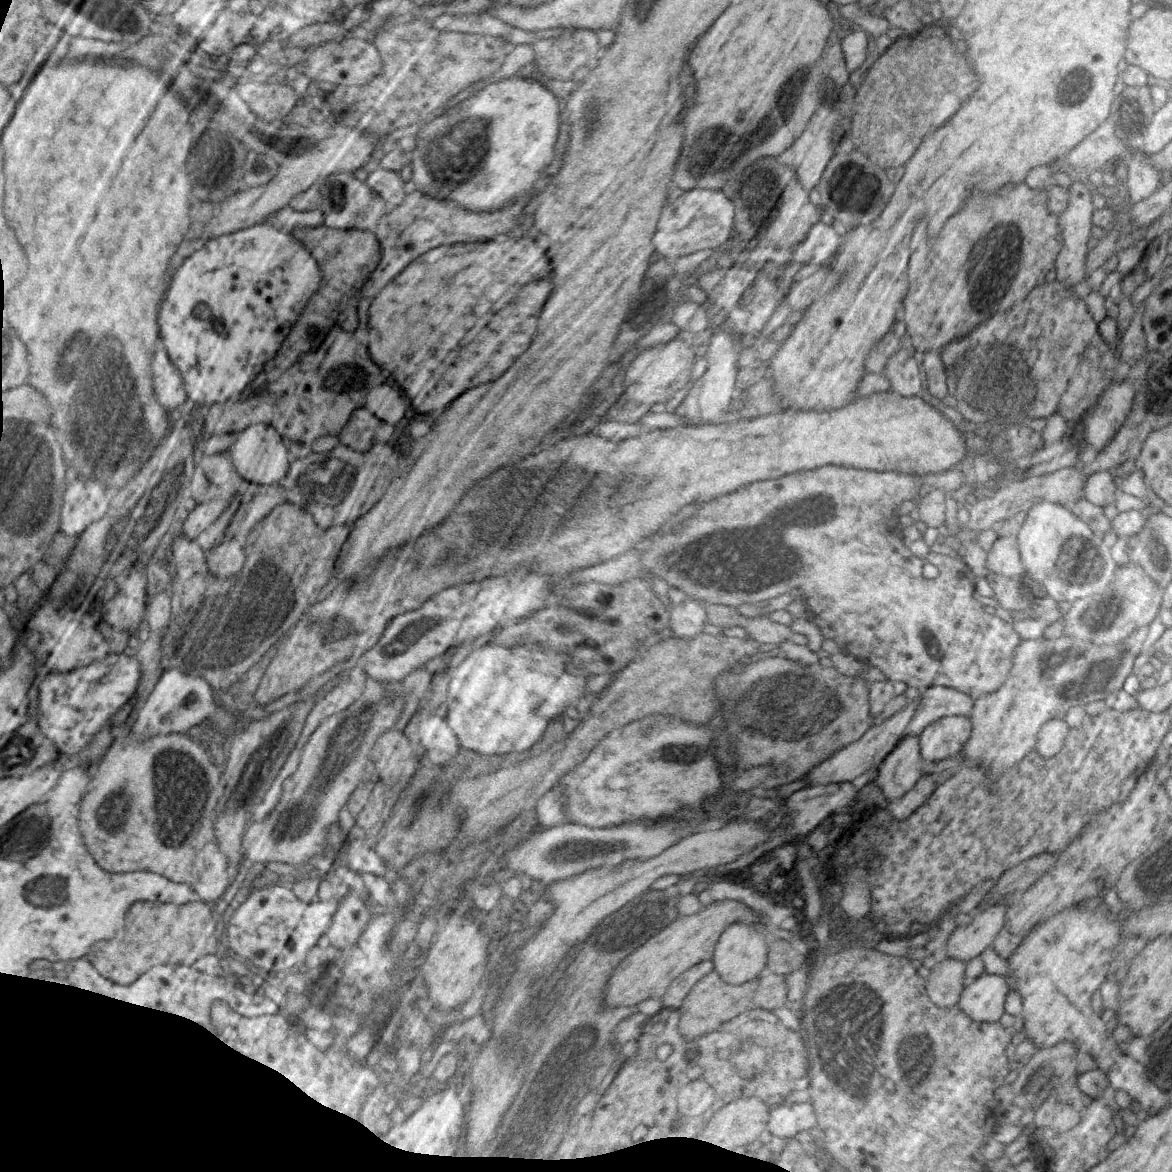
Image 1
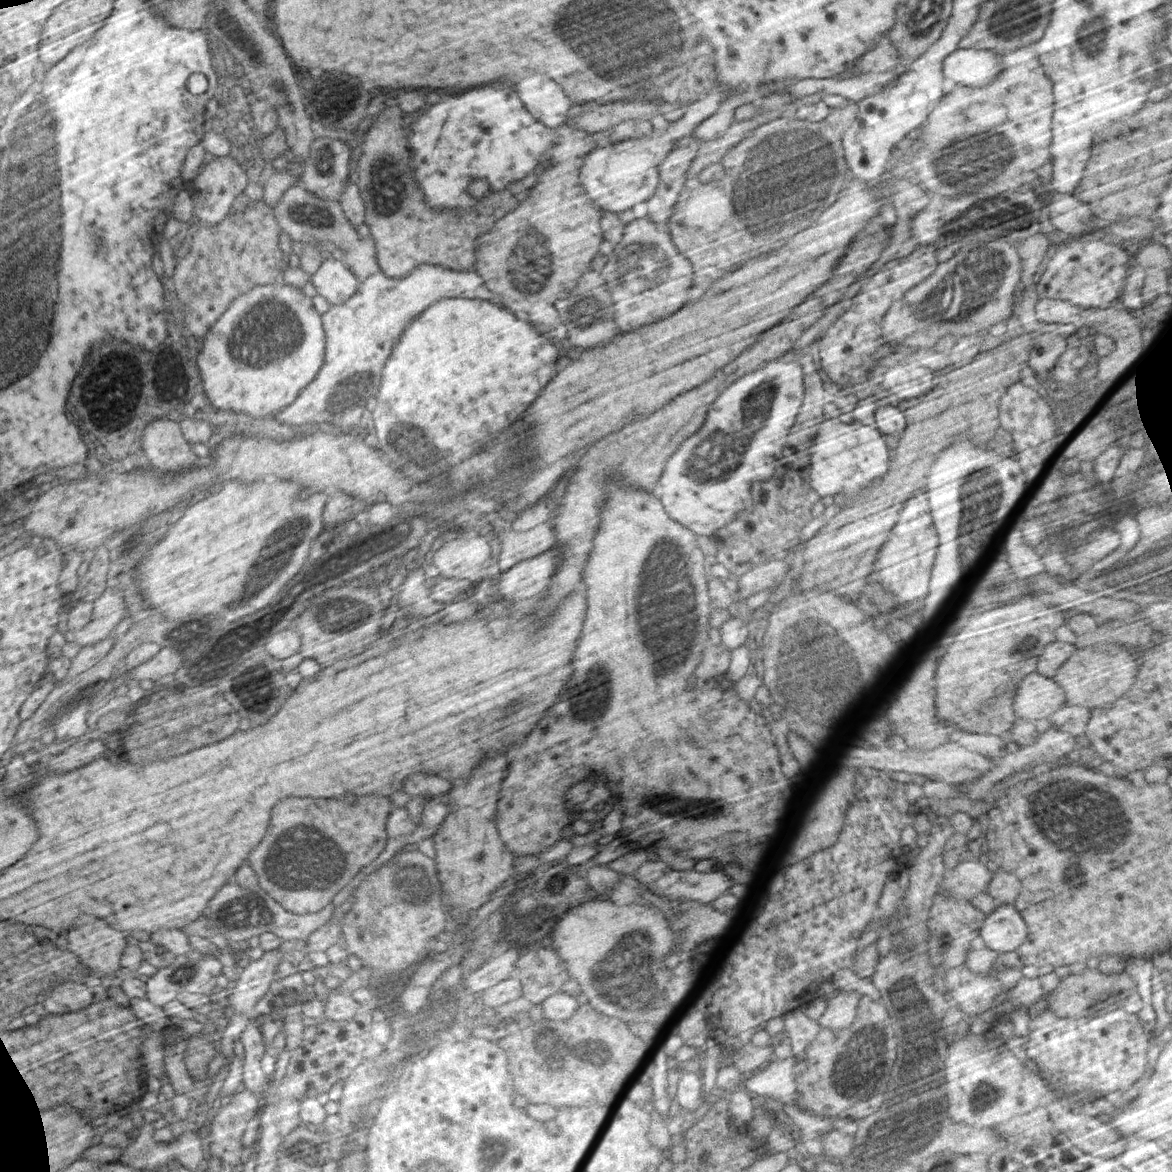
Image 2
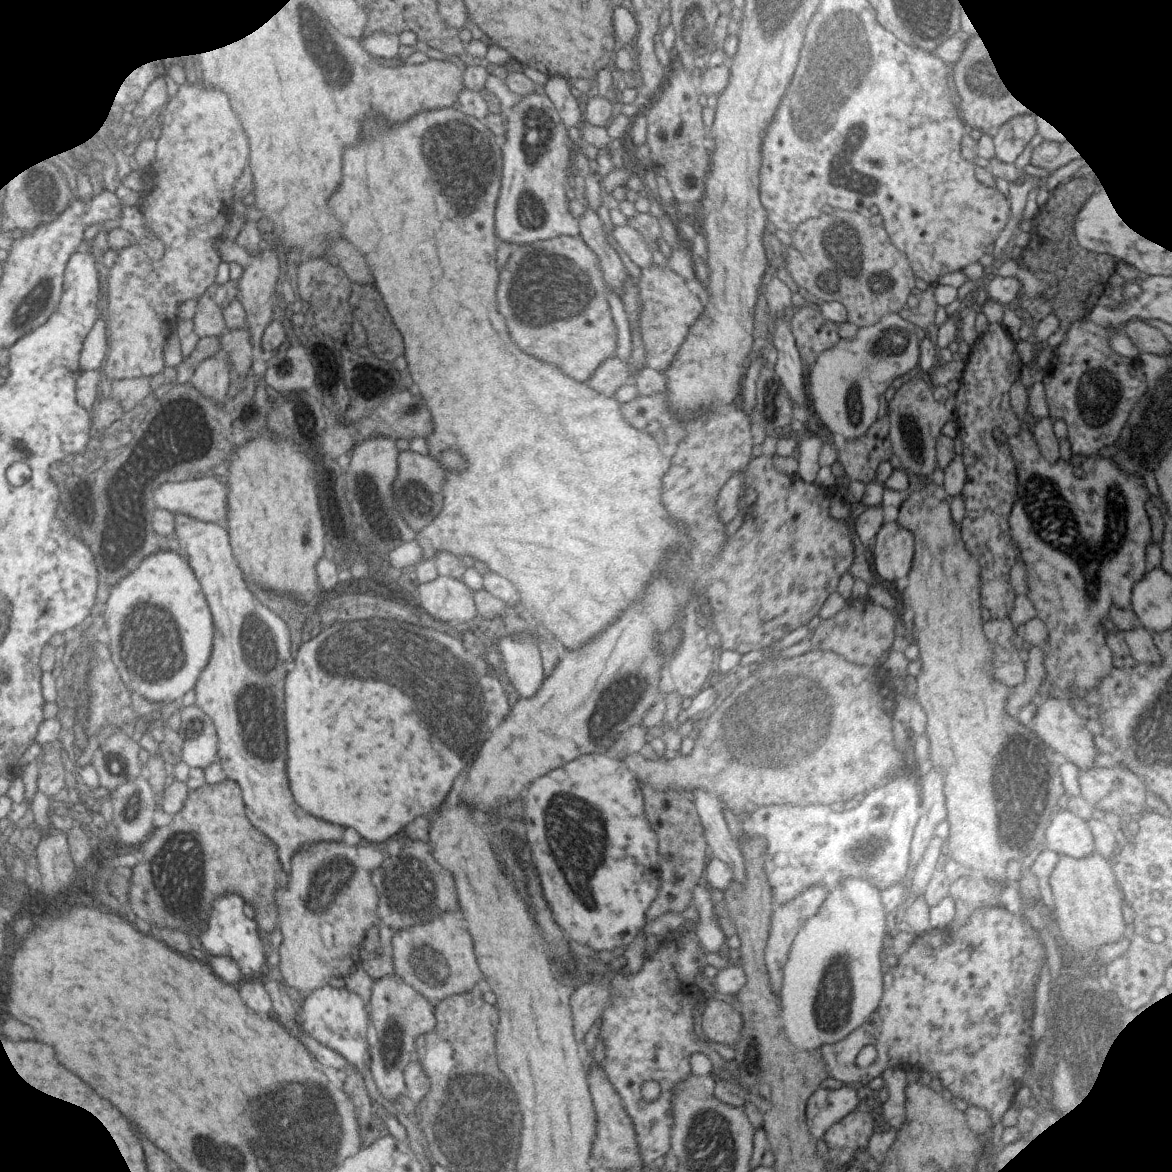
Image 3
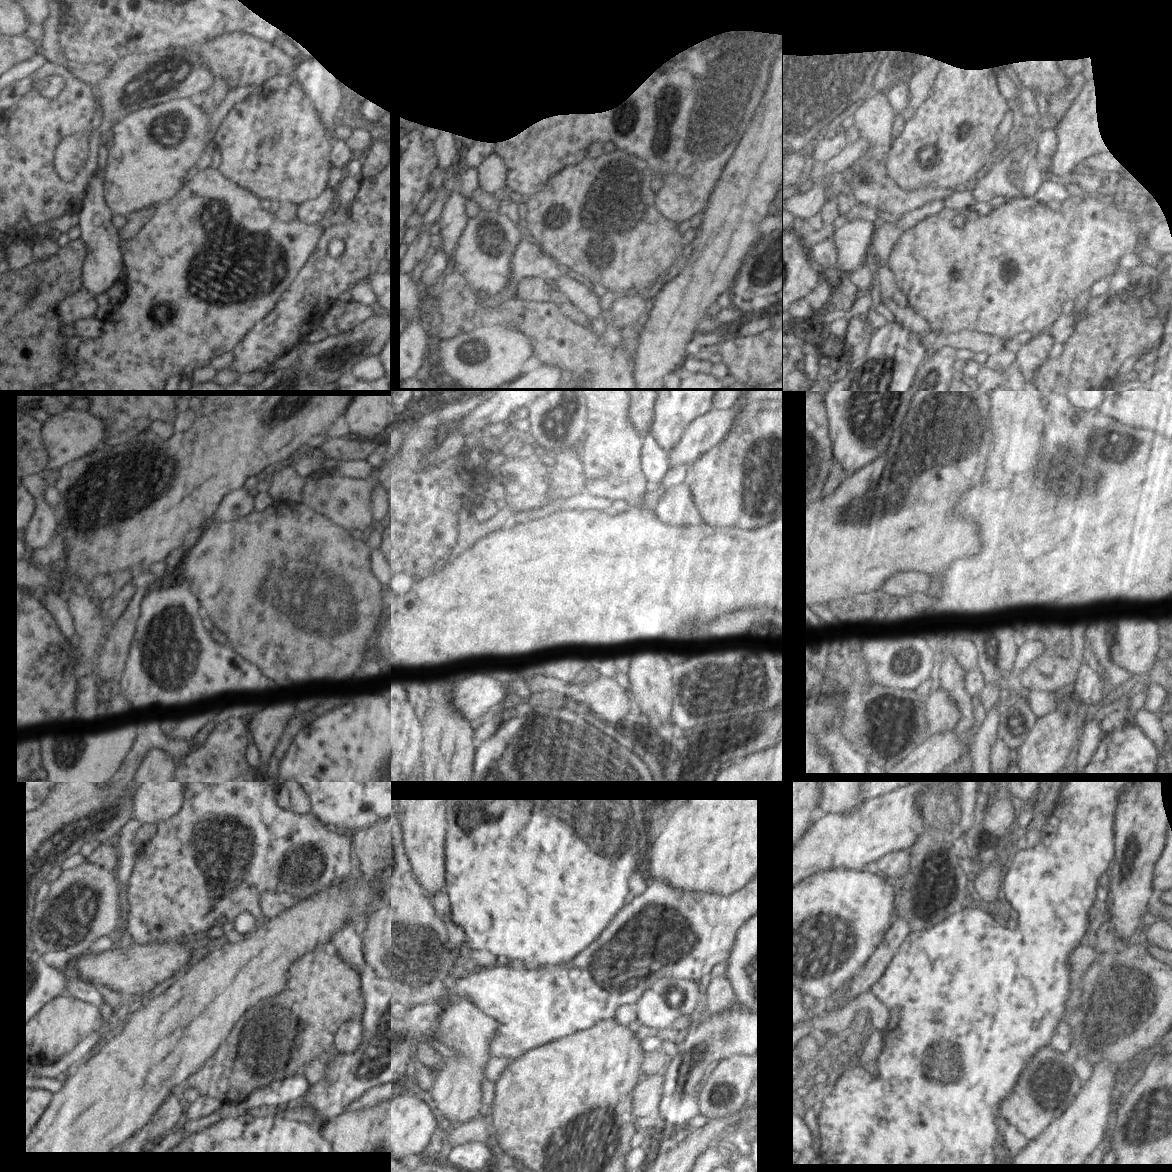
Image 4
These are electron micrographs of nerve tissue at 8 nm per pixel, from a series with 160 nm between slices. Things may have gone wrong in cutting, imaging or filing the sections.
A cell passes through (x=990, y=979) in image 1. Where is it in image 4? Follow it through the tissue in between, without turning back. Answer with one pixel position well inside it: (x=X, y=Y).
(x=106, y=262)

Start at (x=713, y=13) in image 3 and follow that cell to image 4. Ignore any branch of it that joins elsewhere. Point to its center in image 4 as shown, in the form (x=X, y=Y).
(x=870, y=184)

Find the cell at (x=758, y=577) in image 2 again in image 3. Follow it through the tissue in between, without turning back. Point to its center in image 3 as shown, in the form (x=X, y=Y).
(x=721, y=847)

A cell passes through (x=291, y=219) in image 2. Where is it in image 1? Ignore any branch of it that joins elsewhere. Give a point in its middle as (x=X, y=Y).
(x=346, y=204)

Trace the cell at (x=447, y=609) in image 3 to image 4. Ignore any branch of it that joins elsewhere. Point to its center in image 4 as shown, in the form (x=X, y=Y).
(x=605, y=697)

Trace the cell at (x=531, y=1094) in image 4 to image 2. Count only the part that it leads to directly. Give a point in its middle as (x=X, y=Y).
(x=406, y=233)

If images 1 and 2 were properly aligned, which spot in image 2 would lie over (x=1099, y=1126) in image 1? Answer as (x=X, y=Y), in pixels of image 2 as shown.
(x=1099, y=1073)

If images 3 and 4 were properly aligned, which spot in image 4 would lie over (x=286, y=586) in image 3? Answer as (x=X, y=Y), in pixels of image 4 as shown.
(x=703, y=837)

